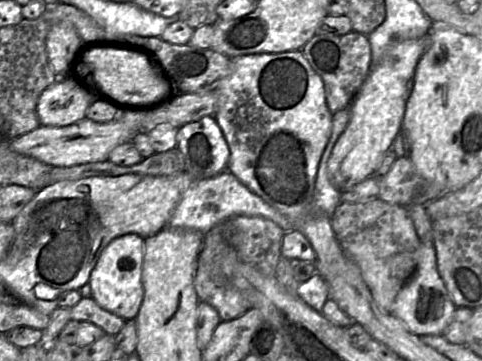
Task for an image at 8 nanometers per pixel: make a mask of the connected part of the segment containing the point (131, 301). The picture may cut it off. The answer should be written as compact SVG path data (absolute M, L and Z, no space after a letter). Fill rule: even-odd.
M130 233L113 239L102 251L88 281L90 296L95 302L125 321L136 319L143 300L143 252L144 239L137 234Z

